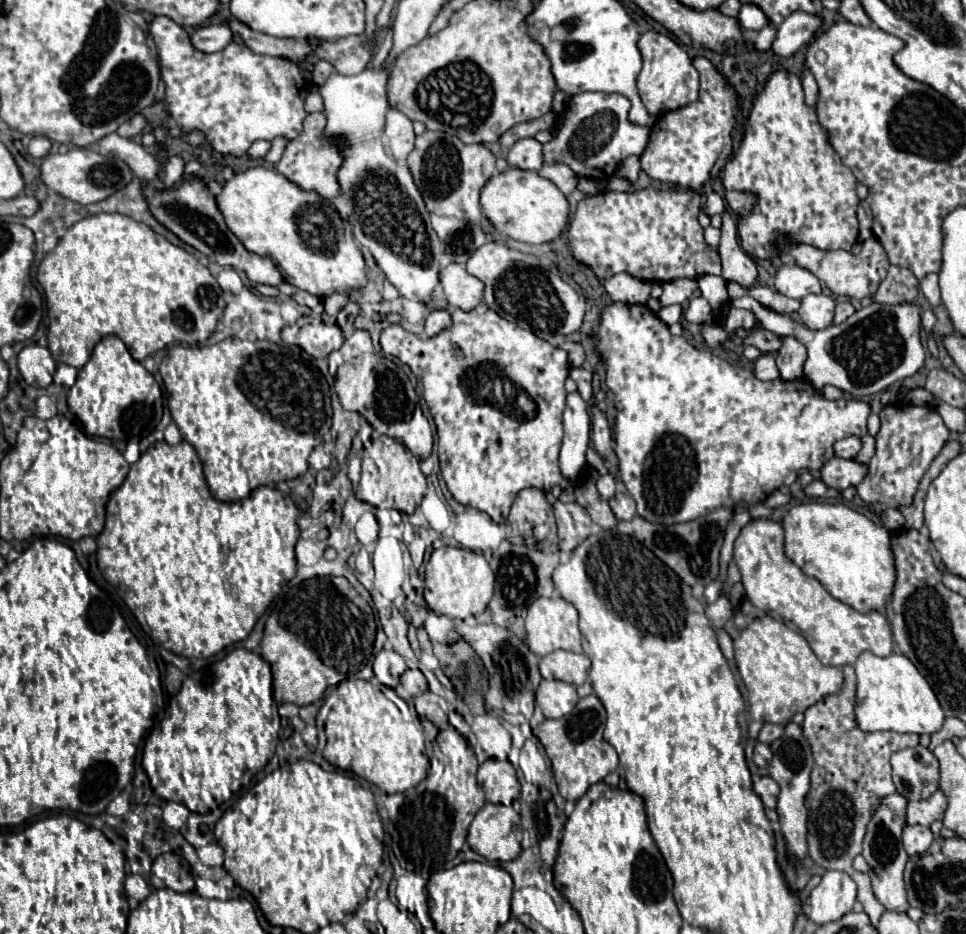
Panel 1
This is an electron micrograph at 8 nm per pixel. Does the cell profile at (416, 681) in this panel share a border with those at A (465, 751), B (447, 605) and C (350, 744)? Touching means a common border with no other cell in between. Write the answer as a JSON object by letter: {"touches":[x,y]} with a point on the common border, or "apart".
{"A":"apart","B":"apart","C":{"touches":[397,694]}}

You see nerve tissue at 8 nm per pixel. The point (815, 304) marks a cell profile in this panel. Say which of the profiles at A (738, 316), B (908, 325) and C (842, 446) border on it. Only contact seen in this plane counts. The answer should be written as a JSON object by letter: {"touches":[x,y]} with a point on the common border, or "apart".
{"A":"apart","B":{"touches":[809,327]},"C":"apart"}

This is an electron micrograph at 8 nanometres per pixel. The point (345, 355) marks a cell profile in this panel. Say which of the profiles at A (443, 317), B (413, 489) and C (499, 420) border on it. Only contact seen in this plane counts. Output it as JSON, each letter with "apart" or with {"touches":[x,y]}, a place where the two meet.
{"A":"apart","B":{"touches":[409,450]},"C":{"touches":[390,357]}}

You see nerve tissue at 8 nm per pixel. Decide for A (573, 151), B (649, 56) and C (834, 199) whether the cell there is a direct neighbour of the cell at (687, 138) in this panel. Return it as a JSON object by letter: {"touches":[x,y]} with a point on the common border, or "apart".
{"A":{"touches":[646,144]},"B":{"touches":[695,97]},"C":{"touches":[725,165]}}

